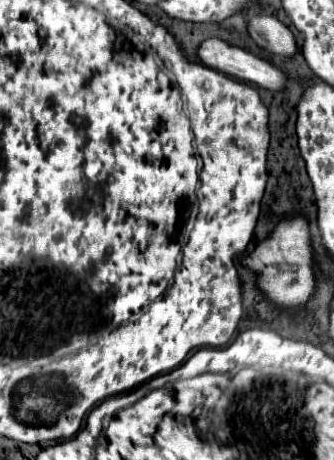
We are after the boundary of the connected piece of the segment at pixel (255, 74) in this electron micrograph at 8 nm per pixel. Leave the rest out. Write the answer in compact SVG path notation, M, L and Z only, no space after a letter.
M206 39L198 49L198 57L204 65L240 81L256 83L268 91L286 89L286 75L278 67L220 39Z

